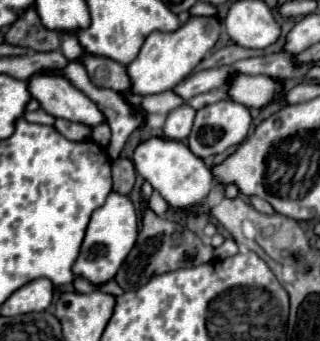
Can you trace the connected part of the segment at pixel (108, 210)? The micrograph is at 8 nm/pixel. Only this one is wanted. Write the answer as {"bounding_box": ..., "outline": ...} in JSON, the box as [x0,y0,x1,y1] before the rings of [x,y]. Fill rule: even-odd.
{"bounding_box":[73,193,137,285],"outline":[[[111,193],[105,205],[95,209],[91,215],[91,221],[81,245],[81,253],[73,265],[73,275],[85,277],[93,285],[107,283],[117,275],[121,263],[125,261],[131,247],[135,245],[135,239],[137,239],[137,213],[133,203],[125,195]]]}

